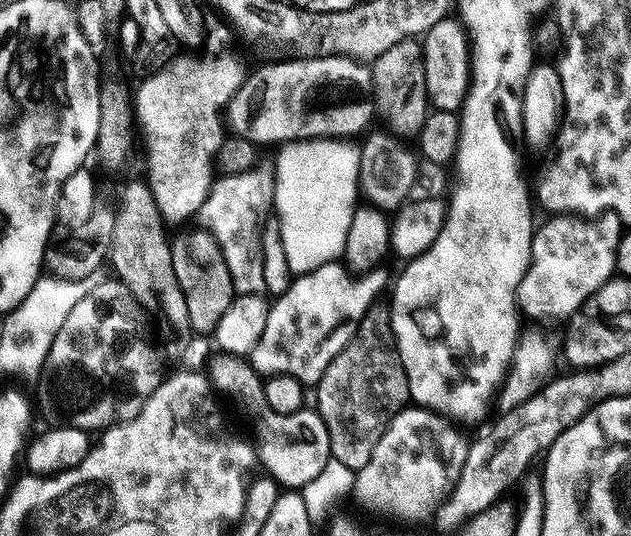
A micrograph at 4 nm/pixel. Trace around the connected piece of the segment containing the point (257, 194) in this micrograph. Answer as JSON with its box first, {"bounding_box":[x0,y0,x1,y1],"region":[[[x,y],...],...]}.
{"bounding_box":[199,167,275,295],"region":[[[258,167],[252,169],[247,173],[240,173],[239,175],[231,175],[226,173],[218,176],[213,182],[213,186],[209,189],[209,194],[204,203],[201,204],[201,211],[199,214],[199,225],[200,228],[209,230],[213,234],[214,239],[219,243],[219,247],[223,251],[223,255],[229,261],[229,270],[231,271],[231,279],[233,280],[233,288],[238,294],[241,295],[261,295],[265,293],[265,280],[263,279],[263,259],[261,258],[261,230],[263,228],[263,217],[262,214],[257,214],[257,209],[269,209],[273,204],[273,186],[275,184],[275,177],[272,172],[264,173],[264,168]]]}

